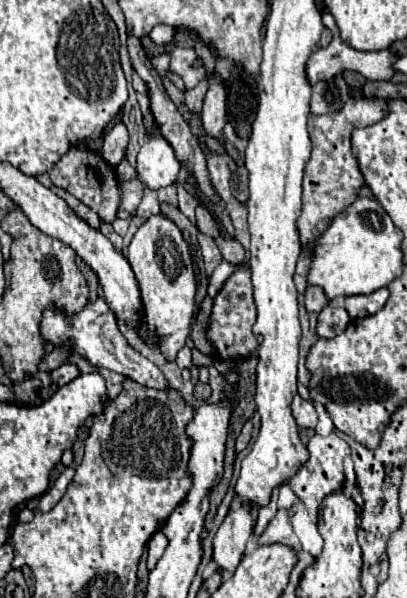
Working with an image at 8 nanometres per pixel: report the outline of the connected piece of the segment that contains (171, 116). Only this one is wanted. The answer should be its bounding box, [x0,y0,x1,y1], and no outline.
[127,33,219,203]

